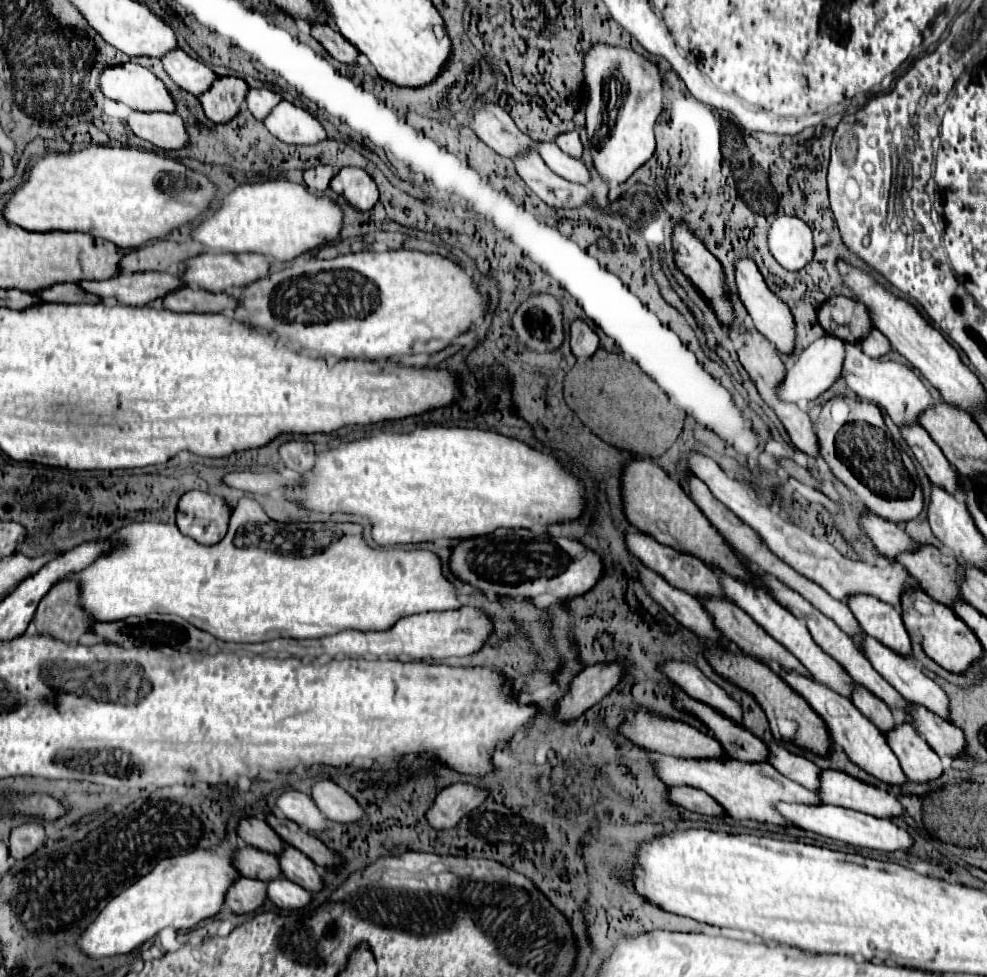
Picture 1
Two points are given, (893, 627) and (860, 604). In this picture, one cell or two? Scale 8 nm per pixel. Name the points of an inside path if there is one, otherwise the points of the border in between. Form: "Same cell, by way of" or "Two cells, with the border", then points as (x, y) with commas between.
Same cell, by way of (888, 624), (868, 626)

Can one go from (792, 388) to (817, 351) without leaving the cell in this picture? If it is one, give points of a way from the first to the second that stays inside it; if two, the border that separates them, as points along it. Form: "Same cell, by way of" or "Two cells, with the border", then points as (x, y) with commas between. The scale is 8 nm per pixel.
Same cell, by way of (811, 371)

